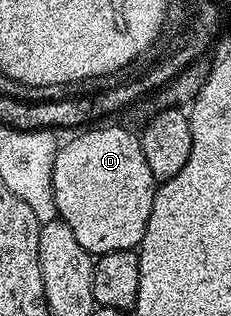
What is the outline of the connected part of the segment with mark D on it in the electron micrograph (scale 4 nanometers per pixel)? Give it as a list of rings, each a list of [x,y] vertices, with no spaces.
[[[93,126],[88,130],[78,131],[76,135],[74,135],[77,137],[75,137],[70,144],[62,143],[57,153],[57,157],[55,158],[53,170],[54,200],[55,206],[57,207],[57,215],[64,224],[71,226],[71,234],[75,234],[79,246],[83,246],[83,250],[87,250],[94,257],[102,256],[108,252],[114,252],[115,250],[133,250],[140,245],[143,234],[147,230],[147,218],[151,218],[151,206],[153,205],[153,194],[155,191],[155,181],[151,174],[151,166],[147,166],[147,158],[143,158],[140,139],[138,139],[134,133],[132,136],[125,128],[97,127],[101,126]]]

